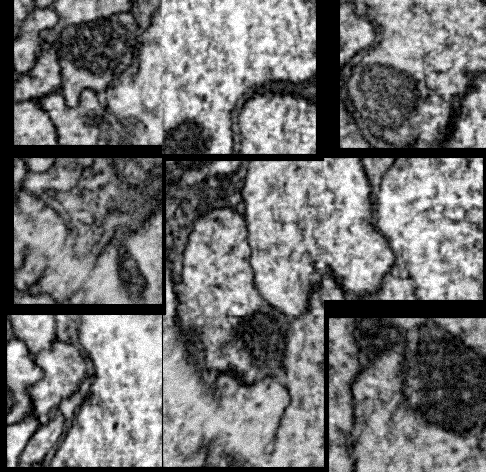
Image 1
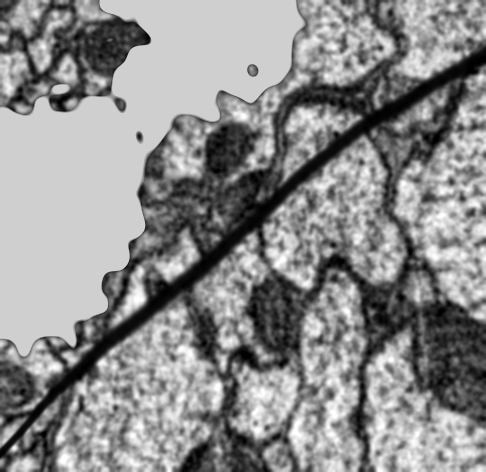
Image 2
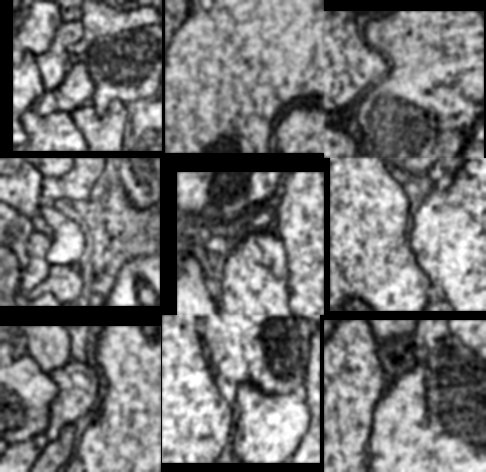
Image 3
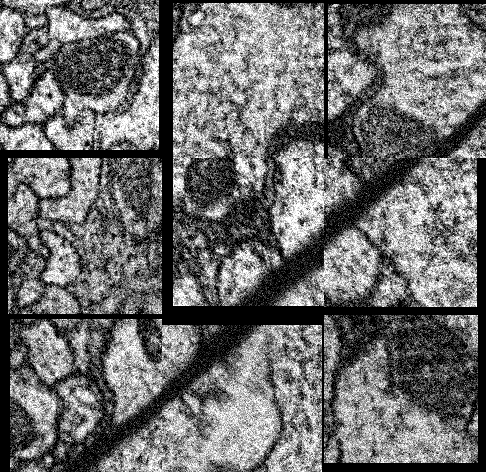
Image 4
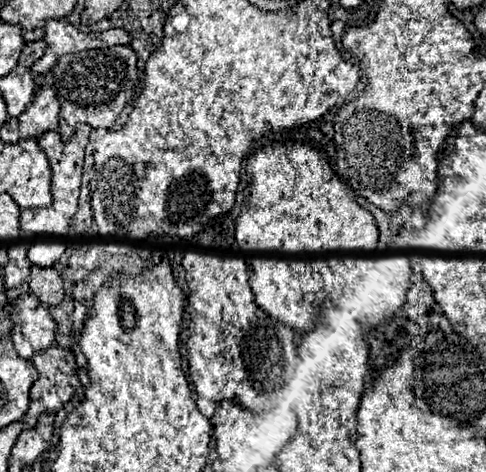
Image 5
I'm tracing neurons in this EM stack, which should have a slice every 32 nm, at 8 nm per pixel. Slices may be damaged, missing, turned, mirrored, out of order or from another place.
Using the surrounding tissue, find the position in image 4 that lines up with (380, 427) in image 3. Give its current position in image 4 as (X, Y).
(341, 391)

